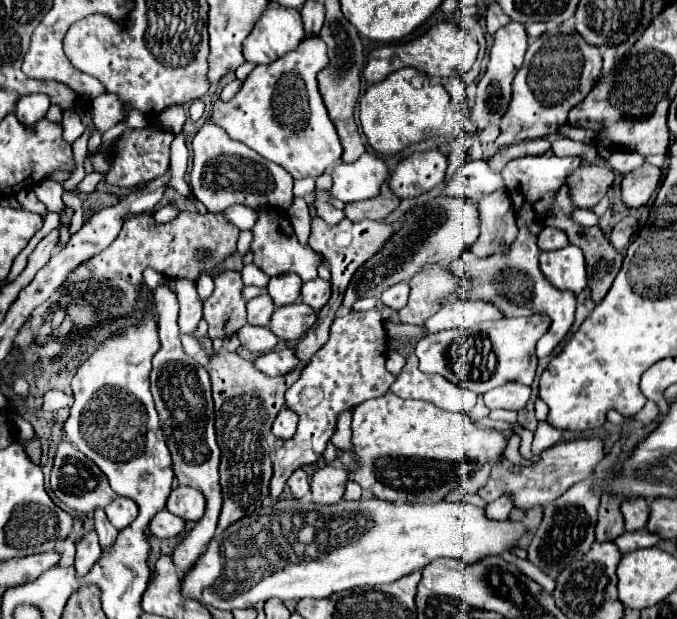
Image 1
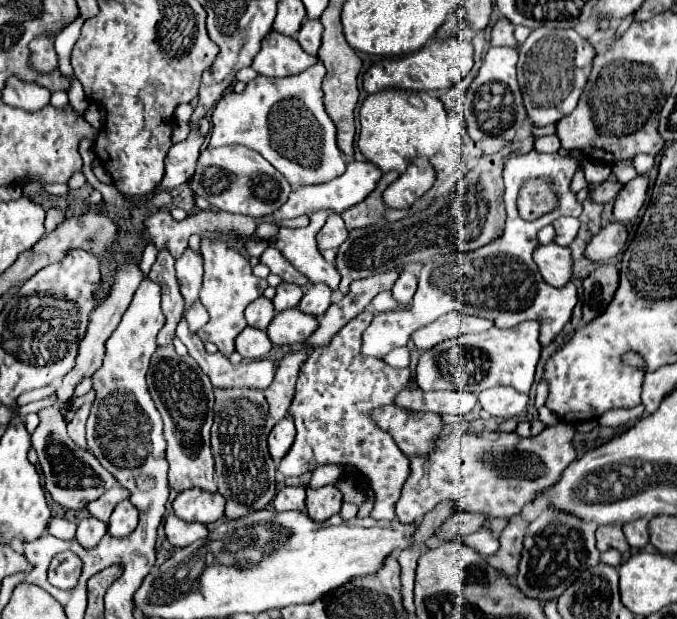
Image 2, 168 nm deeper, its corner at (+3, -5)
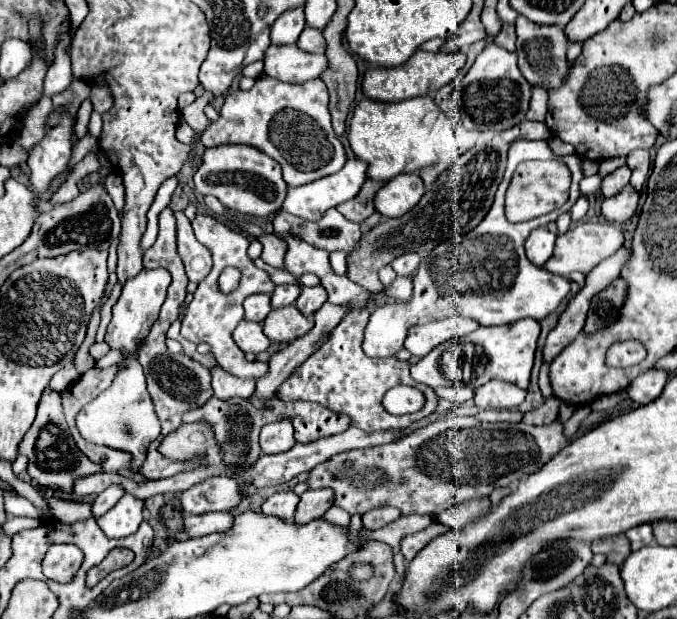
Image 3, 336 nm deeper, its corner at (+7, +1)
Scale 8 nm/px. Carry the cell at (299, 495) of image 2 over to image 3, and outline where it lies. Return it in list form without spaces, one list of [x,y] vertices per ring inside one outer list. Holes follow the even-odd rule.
[[[277,491],[275,495],[271,495],[261,511],[265,515],[275,515],[275,517],[281,517],[281,519],[293,519],[295,515],[295,509],[297,509],[297,503],[299,503],[299,497],[293,493],[293,491]]]

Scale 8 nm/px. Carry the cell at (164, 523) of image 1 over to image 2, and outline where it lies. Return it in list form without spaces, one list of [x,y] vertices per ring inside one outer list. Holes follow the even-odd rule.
[[[171,513],[171,515],[167,515],[165,535],[167,535],[167,539],[175,547],[187,547],[193,541],[199,541],[199,539],[207,537],[209,535],[209,529],[203,523],[187,523],[187,521],[181,521],[179,517],[175,517]]]

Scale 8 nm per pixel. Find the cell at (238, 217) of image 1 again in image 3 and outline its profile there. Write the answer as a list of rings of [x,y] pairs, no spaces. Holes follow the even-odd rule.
[[[349,159],[345,163],[345,167],[335,173],[335,175],[329,175],[329,177],[323,177],[323,179],[317,179],[313,183],[307,183],[307,185],[301,185],[301,187],[289,187],[287,191],[287,197],[283,201],[283,209],[291,215],[297,215],[301,219],[307,219],[307,221],[319,221],[323,217],[323,213],[331,207],[337,207],[339,203],[345,203],[349,199],[353,199],[361,185],[365,183],[367,175],[367,163],[361,161],[361,159]]]

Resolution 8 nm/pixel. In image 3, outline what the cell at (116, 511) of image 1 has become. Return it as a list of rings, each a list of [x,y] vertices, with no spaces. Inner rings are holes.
[[[127,493],[117,501],[117,505],[111,511],[107,511],[101,519],[97,519],[103,533],[113,539],[121,539],[135,533],[141,521],[143,521],[143,501]]]

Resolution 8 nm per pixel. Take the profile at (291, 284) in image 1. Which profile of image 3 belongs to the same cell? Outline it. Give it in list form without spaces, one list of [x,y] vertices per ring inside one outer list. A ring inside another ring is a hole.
[[[279,285],[273,295],[271,295],[271,305],[273,309],[277,307],[285,307],[285,305],[291,305],[297,297],[299,297],[301,289],[297,285]]]

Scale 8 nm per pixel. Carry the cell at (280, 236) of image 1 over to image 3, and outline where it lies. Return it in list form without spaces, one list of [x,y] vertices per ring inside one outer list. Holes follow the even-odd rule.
[[[261,235],[259,237],[259,243],[263,245],[263,253],[261,253],[261,259],[271,265],[271,267],[277,267],[277,269],[283,269],[283,257],[285,257],[285,251],[287,251],[287,245],[277,239],[275,235]]]

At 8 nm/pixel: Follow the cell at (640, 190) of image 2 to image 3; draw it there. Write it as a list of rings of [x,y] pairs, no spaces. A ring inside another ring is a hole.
[[[625,185],[615,197],[603,199],[601,203],[601,213],[607,221],[615,221],[615,223],[623,223],[629,217],[633,217],[635,209],[637,209],[637,201],[639,201],[639,193],[635,191],[633,185]]]

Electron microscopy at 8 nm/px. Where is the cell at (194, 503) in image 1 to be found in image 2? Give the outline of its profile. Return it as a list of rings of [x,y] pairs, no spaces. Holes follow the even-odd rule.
[[[187,489],[175,497],[173,511],[183,521],[215,523],[225,515],[225,497],[203,489]]]

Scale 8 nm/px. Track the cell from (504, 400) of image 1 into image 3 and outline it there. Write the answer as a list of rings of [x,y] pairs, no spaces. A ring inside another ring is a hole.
[[[489,381],[475,391],[479,409],[515,409],[523,403],[525,391],[507,381]]]

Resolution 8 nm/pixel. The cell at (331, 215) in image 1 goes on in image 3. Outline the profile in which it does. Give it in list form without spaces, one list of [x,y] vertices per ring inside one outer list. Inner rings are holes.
[[[329,209],[319,221],[303,221],[287,211],[277,211],[273,217],[273,229],[277,233],[301,237],[309,245],[325,251],[351,251],[361,237],[359,225],[347,221],[337,209]]]

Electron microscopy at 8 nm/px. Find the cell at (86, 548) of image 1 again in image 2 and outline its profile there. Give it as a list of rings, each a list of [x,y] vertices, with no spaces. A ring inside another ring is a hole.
[[[87,517],[79,523],[77,527],[77,537],[79,543],[87,545],[87,547],[95,547],[95,543],[99,543],[99,539],[107,533],[107,523],[95,517]]]

